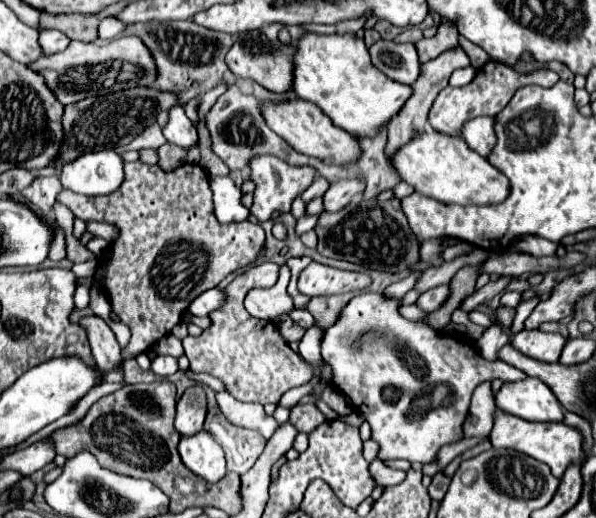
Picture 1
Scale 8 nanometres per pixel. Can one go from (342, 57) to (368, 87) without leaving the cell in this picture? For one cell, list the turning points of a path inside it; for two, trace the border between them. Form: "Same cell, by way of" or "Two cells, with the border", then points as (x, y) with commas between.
Same cell, by way of (356, 79)

